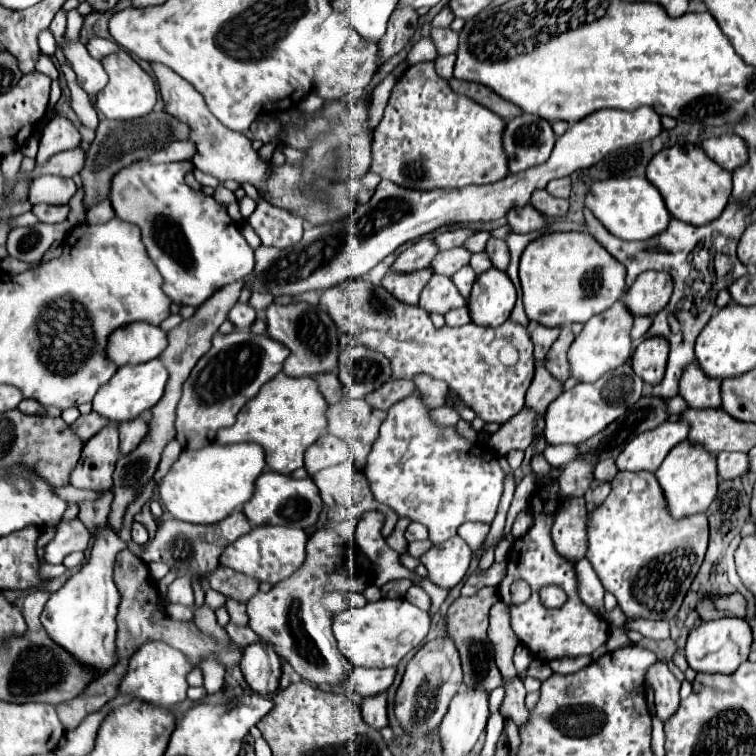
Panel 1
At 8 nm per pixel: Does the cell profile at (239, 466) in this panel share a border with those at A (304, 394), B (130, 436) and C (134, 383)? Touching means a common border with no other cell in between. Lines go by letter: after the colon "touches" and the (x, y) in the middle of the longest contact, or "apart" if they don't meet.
A: touches (248, 441)
B: apart
C: apart

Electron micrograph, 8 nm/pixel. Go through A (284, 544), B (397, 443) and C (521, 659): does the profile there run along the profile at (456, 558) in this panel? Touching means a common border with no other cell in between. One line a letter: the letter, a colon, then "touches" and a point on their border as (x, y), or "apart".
A: apart
B: touches (445, 540)
C: apart

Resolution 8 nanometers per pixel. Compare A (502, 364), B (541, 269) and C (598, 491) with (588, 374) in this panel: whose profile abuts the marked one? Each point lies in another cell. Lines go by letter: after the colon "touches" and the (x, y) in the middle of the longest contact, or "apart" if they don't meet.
A: apart
B: touches (602, 311)
C: apart

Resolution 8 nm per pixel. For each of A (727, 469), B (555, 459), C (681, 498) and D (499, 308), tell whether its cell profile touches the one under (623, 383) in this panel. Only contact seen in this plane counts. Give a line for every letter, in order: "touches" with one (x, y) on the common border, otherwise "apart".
A: apart
B: touches (562, 444)
C: apart
D: apart

